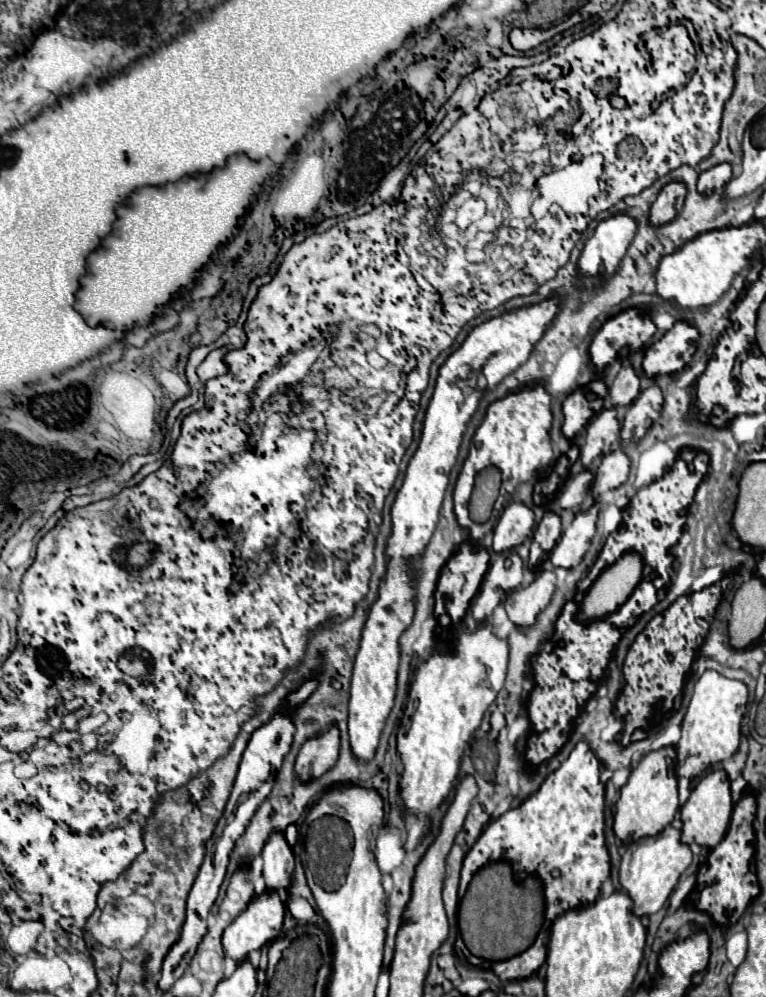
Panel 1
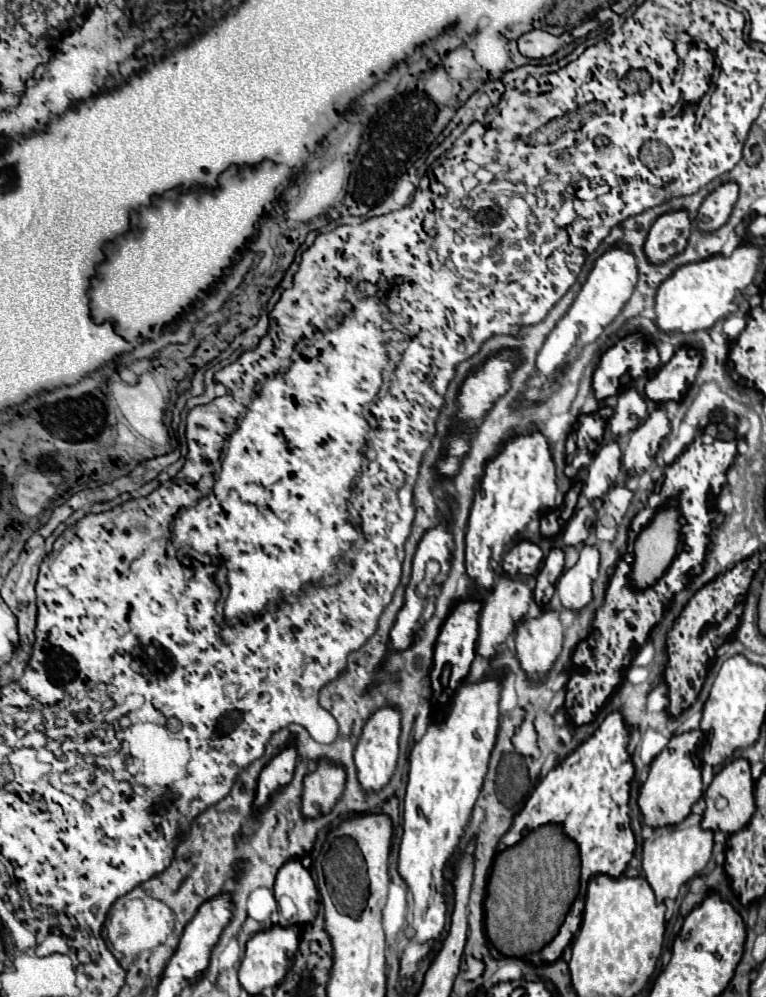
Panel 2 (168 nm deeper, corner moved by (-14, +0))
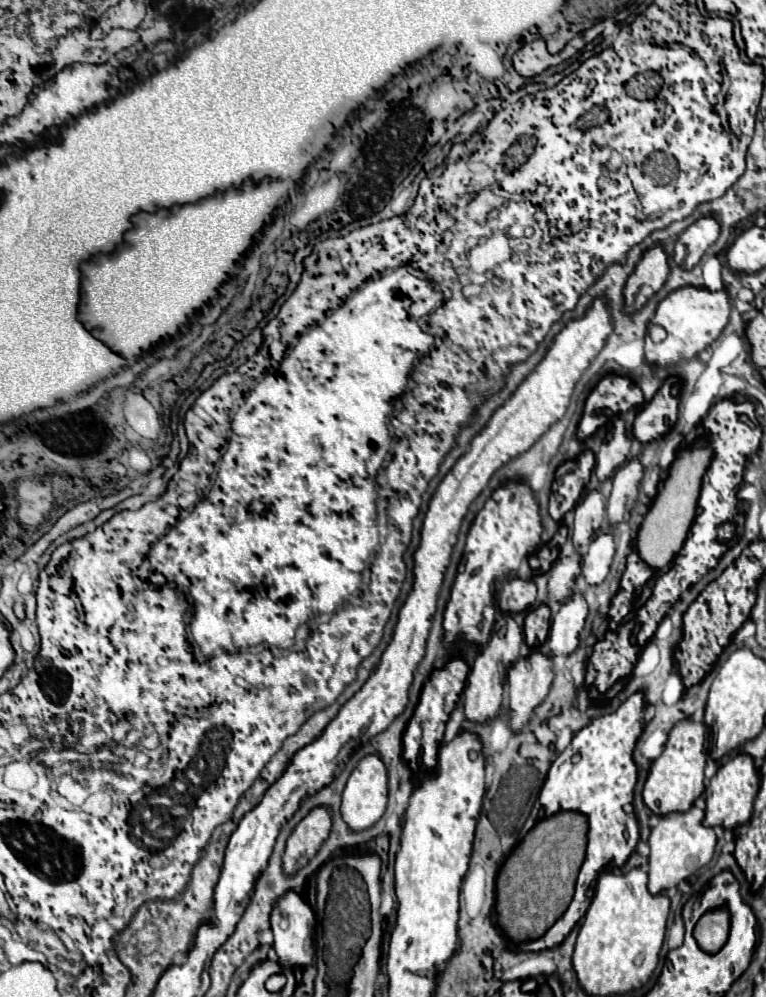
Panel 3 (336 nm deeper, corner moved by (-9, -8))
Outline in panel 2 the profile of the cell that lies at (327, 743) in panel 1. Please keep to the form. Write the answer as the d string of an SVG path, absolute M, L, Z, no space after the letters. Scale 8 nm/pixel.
M318 762L318 770L310 772L304 782L302 814L304 818L318 818L330 814L344 790L346 774L340 766Z

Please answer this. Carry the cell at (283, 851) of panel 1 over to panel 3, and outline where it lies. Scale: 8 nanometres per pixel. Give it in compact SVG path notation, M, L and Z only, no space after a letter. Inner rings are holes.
M287 890L277 902L275 908L271 912L271 930L275 934L275 950L281 958L281 964L287 968L295 968L295 966L309 966L315 954L313 948L313 926L315 926L315 914L311 910L311 906L301 898L301 894L297 894L295 890ZM281 918L285 918L287 928L281 928Z

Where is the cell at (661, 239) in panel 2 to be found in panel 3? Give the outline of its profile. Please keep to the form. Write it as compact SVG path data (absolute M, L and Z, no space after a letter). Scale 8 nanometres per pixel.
M653 246L653 250L645 250L645 258L641 258L641 262L637 262L635 272L629 276L627 286L625 286L625 310L627 312L635 312L639 310L651 294L655 294L667 280L669 274L669 254L665 252L663 246Z

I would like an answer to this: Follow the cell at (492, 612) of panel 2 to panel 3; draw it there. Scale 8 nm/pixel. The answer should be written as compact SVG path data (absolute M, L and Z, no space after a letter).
M505 614L499 618L493 626L493 638L489 638L489 646L485 650L479 650L469 678L465 686L465 716L469 720L485 722L499 716L501 710L501 694L503 694L503 682L507 678L507 668L521 656L521 642L523 642L523 630L521 626L511 618L511 614Z

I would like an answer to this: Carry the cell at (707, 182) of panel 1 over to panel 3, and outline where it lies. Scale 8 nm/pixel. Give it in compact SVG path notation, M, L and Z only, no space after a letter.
M705 214L697 222L693 222L677 240L673 260L685 268L693 268L705 250L719 238L721 224L715 214Z

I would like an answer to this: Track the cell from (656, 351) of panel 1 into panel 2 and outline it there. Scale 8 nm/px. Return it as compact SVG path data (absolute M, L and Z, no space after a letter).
M678 348L672 356L672 360L664 366L660 366L652 378L646 384L644 396L652 402L656 402L658 406L674 400L680 402L688 388L694 382L694 376L700 368L702 362L702 354L696 348Z

